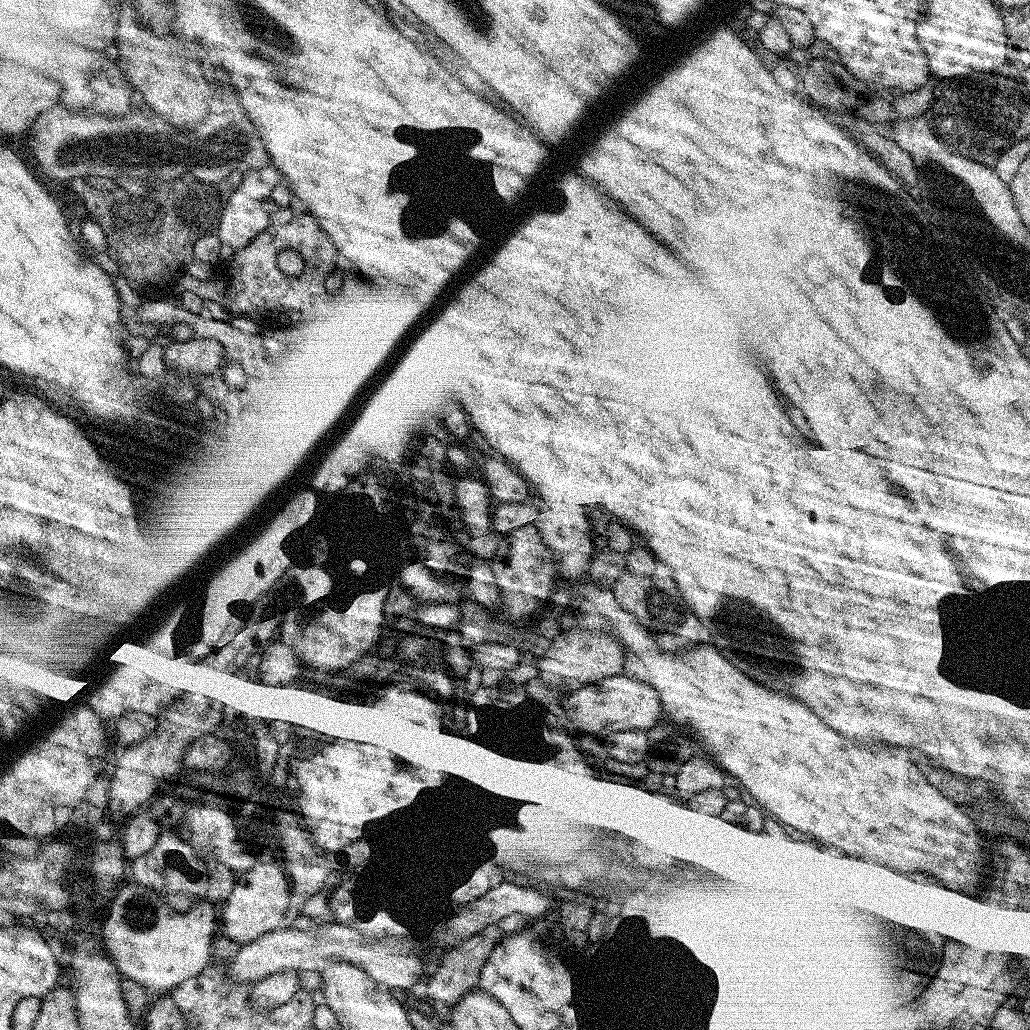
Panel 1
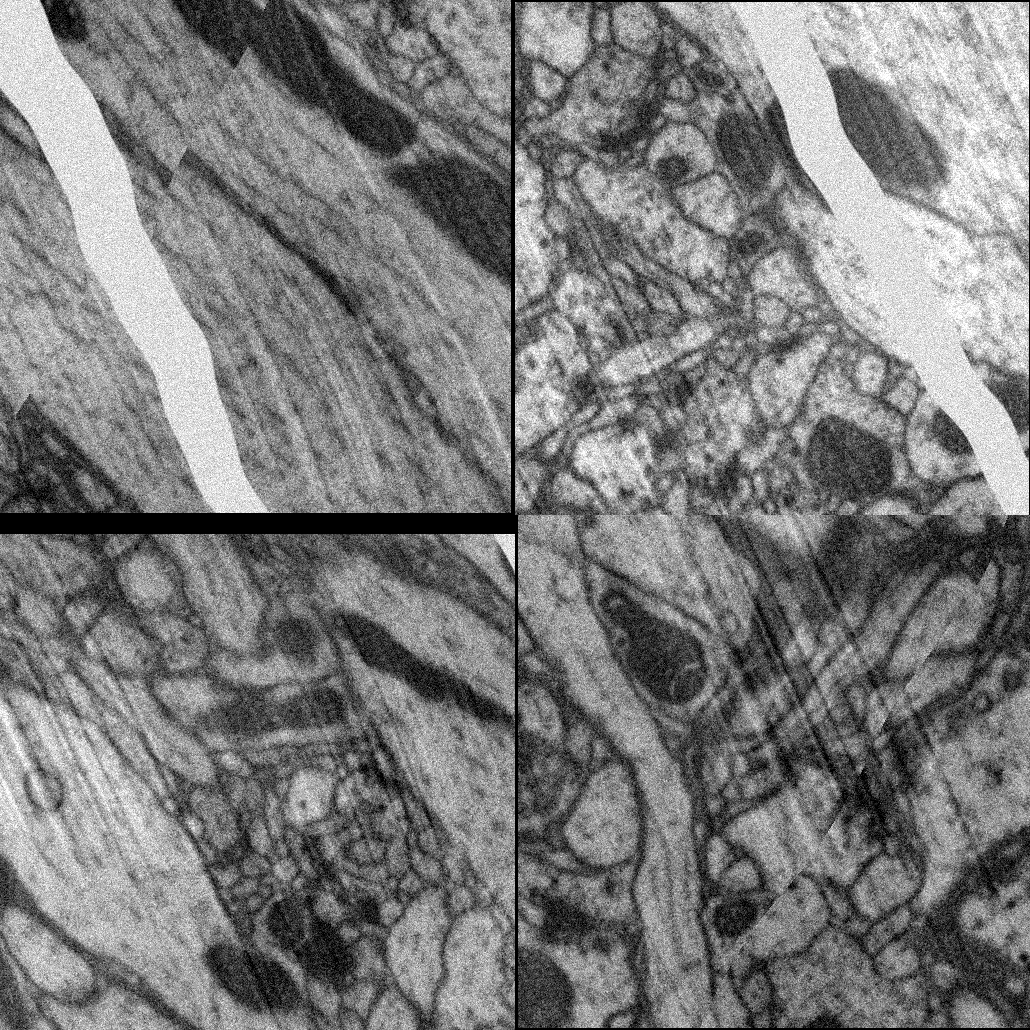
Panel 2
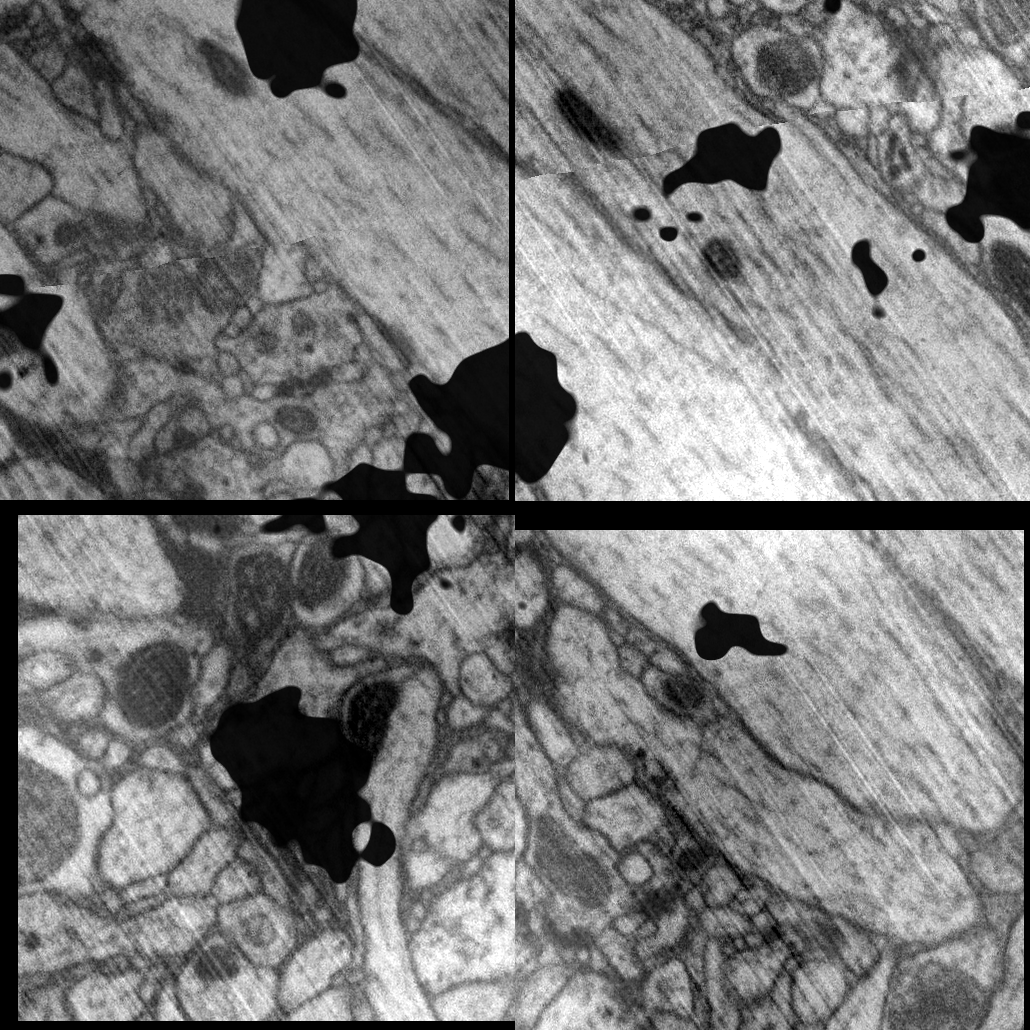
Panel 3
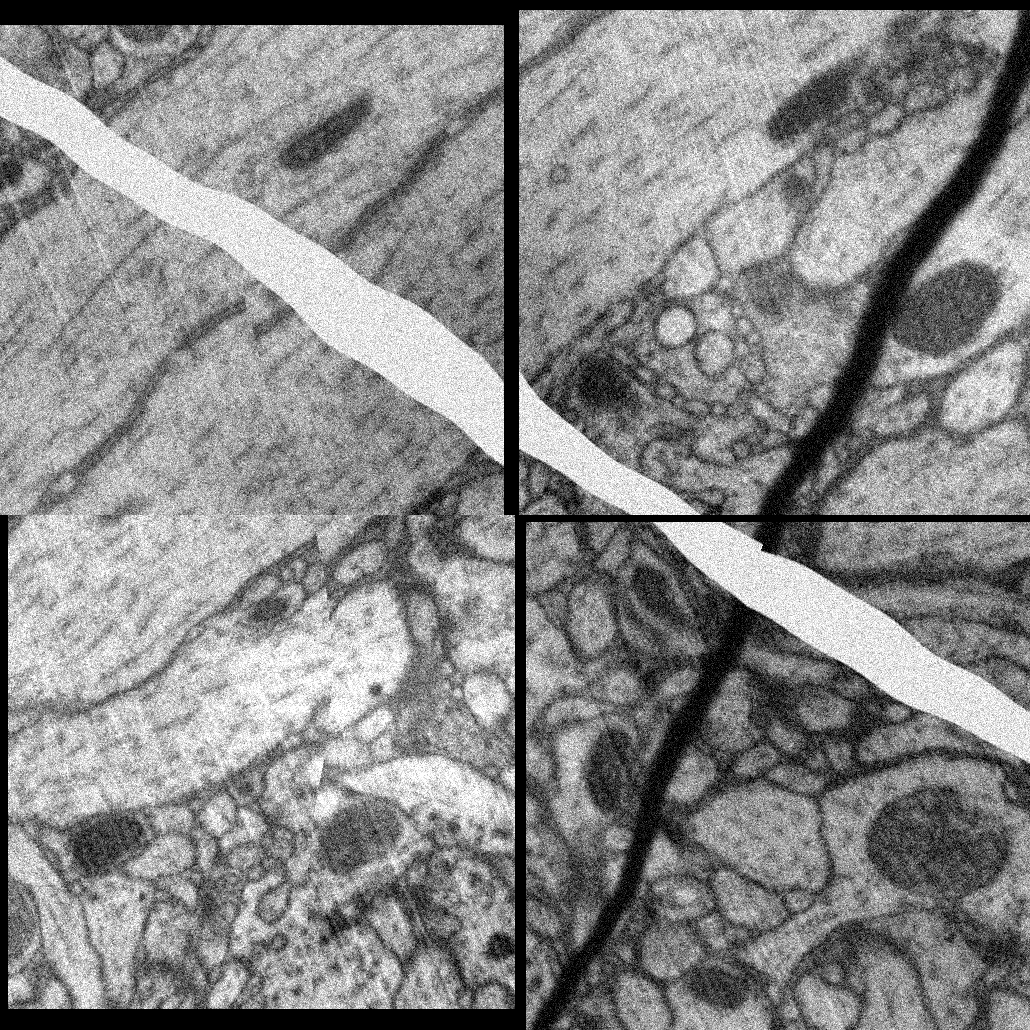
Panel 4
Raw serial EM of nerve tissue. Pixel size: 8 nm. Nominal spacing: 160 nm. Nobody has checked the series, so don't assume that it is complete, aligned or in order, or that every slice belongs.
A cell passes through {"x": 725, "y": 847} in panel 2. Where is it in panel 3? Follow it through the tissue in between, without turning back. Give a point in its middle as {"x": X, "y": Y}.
{"x": 241, "y": 880}

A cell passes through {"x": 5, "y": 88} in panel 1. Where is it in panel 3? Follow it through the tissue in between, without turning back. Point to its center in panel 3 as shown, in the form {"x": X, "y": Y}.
{"x": 12, "y": 186}

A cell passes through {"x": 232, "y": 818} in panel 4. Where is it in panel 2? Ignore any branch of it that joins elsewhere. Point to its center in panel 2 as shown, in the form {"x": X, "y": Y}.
{"x": 776, "y": 275}

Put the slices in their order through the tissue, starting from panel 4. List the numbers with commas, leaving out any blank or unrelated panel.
4, 3, 1, 2

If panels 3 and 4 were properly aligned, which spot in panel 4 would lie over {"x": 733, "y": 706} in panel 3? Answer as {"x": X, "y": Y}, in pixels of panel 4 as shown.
{"x": 202, "y": 631}

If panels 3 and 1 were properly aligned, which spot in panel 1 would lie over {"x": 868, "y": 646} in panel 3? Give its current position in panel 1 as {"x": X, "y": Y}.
{"x": 843, "y": 551}

